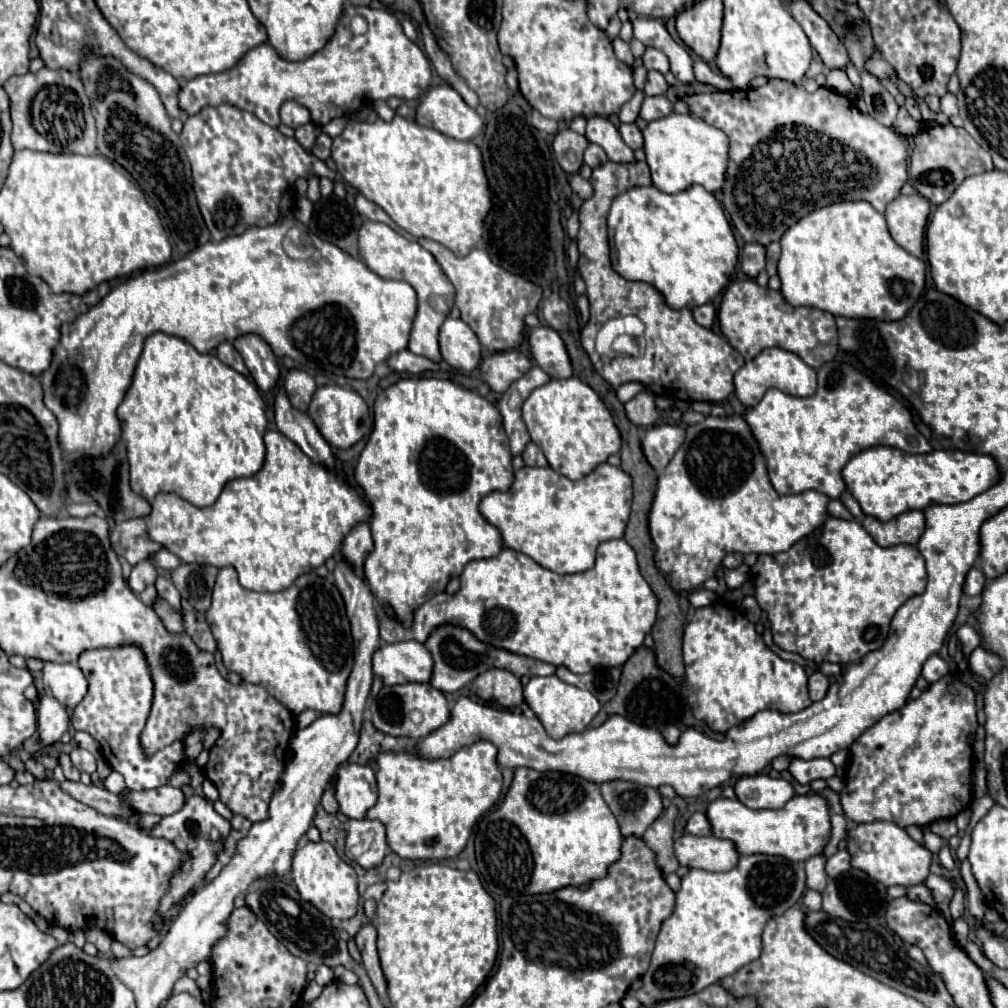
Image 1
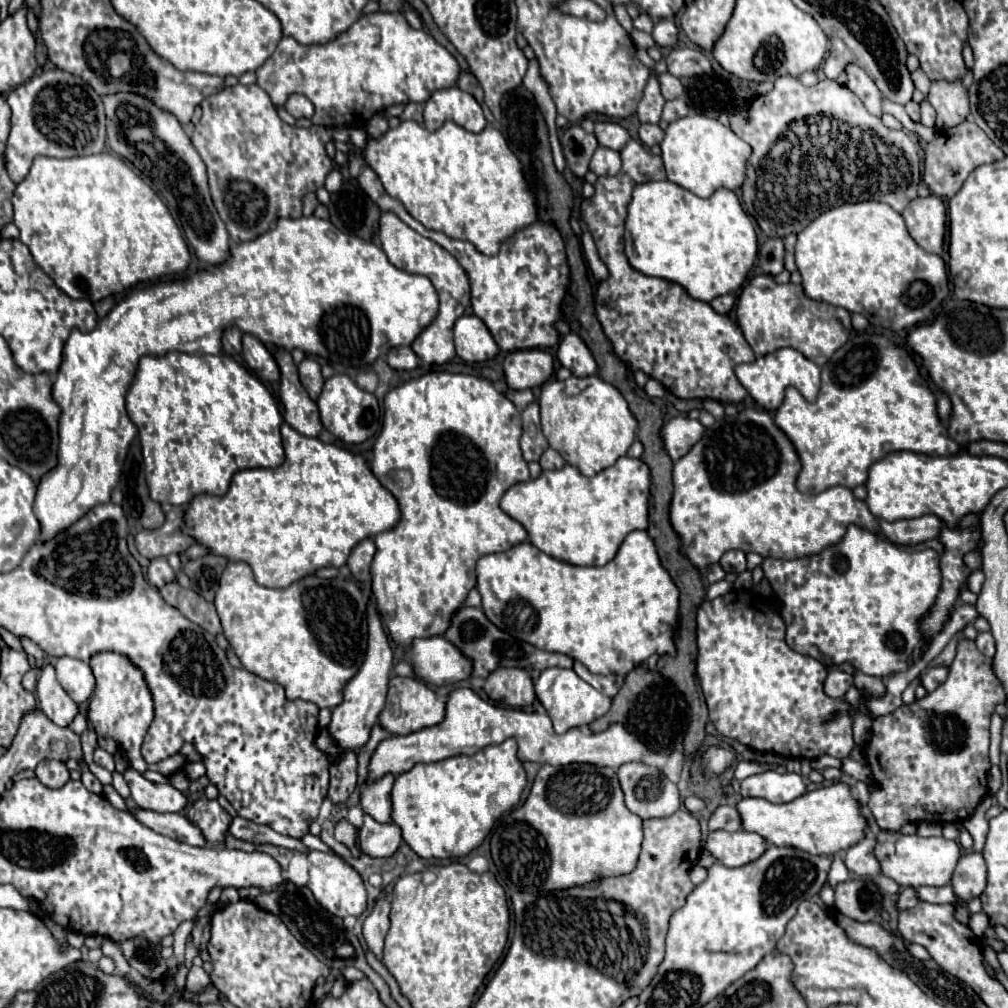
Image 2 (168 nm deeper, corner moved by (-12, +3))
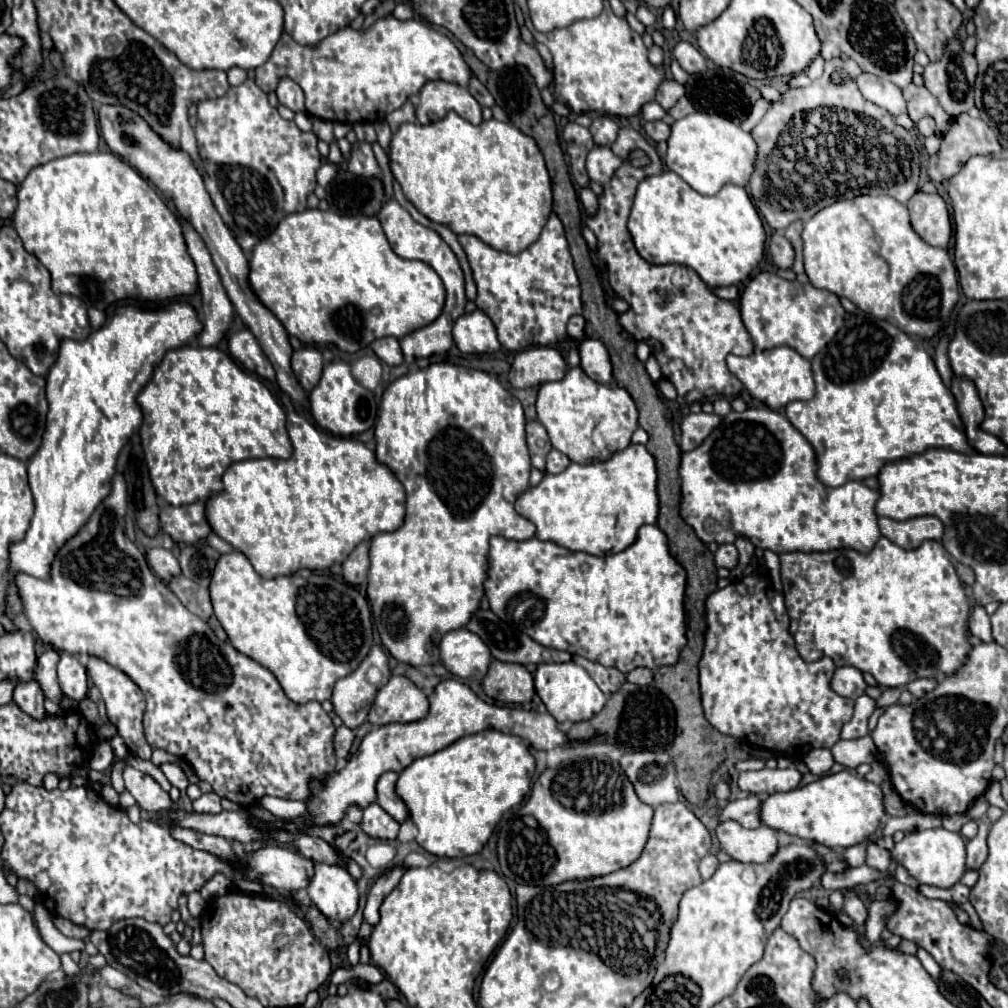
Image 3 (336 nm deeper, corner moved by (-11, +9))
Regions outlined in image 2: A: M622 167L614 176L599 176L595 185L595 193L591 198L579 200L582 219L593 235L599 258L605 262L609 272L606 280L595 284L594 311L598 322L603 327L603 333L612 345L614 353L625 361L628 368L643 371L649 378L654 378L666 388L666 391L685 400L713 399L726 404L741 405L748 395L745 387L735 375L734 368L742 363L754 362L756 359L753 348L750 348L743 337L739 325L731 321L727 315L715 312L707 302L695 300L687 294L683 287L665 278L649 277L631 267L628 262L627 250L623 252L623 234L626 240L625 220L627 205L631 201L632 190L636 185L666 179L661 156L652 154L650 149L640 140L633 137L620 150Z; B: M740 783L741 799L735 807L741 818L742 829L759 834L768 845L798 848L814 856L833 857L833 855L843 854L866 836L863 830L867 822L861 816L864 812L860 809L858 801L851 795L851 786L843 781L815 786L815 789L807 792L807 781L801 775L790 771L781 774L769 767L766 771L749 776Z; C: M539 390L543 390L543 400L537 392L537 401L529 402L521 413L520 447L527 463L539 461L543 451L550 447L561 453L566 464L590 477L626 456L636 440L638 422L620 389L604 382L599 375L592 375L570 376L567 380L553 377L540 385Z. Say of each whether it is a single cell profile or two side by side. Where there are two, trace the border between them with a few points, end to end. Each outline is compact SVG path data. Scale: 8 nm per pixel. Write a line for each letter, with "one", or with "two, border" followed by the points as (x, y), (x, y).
A: one
B: two, border (805, 790), (801, 795), (783, 803), (773, 803), (763, 797), (741, 797)
C: two, border (537, 400), (541, 432), (548, 446)

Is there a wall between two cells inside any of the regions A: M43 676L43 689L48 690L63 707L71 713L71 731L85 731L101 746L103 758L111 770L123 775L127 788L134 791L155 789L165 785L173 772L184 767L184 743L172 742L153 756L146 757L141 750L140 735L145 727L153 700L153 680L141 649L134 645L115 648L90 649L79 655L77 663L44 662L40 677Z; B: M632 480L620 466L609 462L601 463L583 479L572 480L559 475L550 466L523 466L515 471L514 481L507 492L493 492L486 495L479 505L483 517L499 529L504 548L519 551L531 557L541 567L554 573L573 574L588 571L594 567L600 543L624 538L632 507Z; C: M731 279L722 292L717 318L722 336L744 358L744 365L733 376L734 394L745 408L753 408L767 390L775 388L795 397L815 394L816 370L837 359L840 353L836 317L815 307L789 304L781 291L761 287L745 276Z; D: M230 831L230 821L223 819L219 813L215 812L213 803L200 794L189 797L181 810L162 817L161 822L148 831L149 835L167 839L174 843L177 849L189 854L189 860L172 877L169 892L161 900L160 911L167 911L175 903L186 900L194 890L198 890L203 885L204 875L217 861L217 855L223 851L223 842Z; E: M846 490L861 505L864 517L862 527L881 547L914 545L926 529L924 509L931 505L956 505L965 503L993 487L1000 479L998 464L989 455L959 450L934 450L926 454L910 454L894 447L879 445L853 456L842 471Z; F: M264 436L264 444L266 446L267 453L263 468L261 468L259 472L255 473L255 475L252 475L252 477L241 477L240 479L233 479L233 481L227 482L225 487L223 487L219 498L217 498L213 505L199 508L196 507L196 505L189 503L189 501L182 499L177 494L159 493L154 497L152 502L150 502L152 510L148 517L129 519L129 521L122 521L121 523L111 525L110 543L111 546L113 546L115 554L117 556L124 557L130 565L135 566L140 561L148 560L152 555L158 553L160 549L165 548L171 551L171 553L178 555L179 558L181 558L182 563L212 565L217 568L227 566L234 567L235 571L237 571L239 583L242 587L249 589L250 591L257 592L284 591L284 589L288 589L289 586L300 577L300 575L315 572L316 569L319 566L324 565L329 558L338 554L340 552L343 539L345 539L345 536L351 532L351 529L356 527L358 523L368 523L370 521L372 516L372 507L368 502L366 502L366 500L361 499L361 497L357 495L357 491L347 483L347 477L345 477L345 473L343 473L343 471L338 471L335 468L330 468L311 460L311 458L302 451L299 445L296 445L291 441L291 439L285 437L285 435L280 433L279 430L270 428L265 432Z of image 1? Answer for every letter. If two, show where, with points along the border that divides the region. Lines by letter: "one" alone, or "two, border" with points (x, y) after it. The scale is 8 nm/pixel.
A: two, border (78, 663), (86, 679), (87, 689), (82, 699), (70, 712)
B: one
C: two, border (744, 362), (752, 358), (763, 348), (780, 347), (794, 352), (815, 370)
D: one
E: two, border (922, 512), (918, 509), (907, 510), (883, 521), (874, 516), (865, 516)
F: two, border (146, 518), (148, 536), (163, 547)

